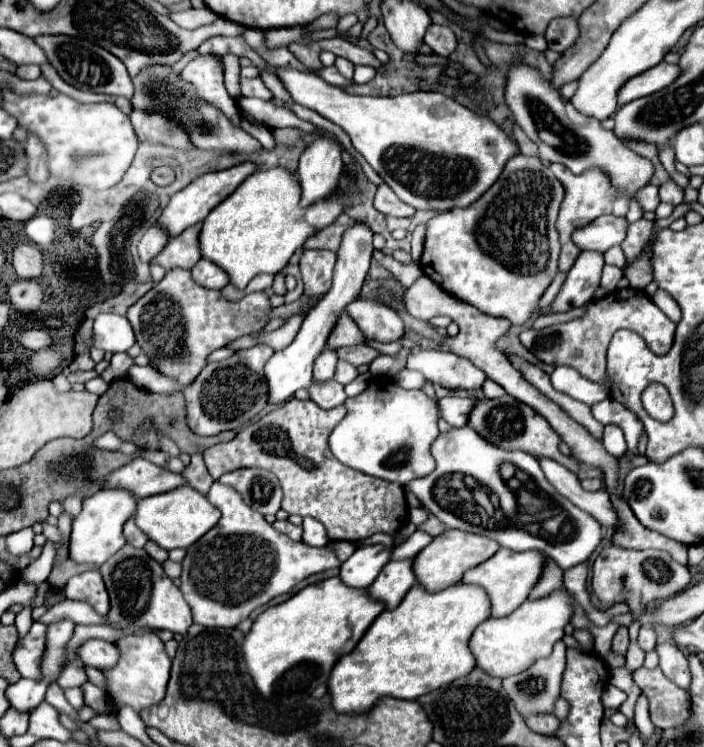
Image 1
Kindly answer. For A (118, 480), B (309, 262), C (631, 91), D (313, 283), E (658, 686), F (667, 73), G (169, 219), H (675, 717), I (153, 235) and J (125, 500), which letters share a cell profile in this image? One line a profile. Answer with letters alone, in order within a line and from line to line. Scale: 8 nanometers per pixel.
A
B D
C F
E H
G
I
J

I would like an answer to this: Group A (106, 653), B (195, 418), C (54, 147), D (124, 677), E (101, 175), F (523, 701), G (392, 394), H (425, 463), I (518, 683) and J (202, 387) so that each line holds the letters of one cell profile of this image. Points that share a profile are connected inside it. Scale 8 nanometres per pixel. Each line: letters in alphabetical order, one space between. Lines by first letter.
A
B J
C E
D
F I
G H

